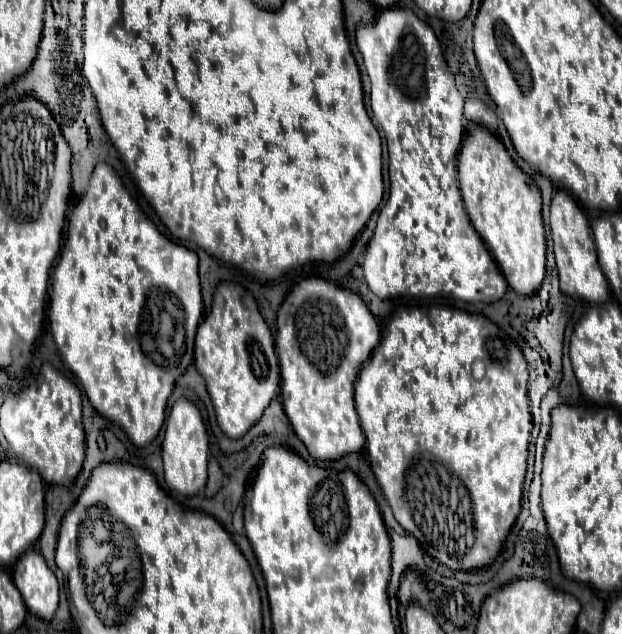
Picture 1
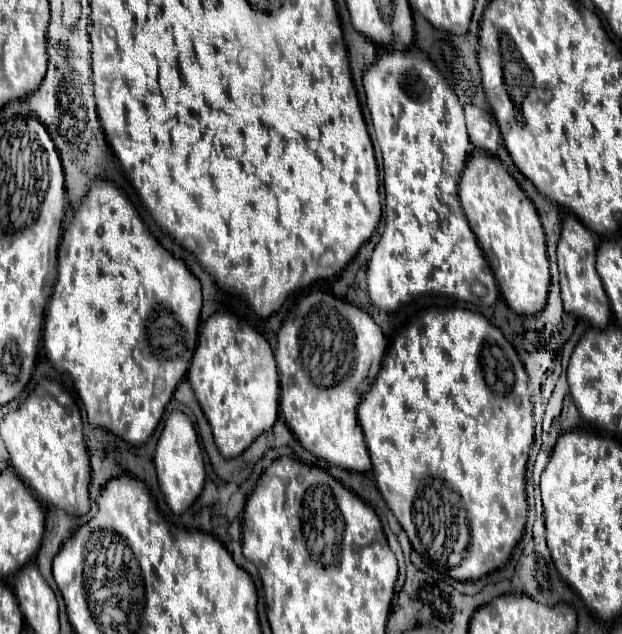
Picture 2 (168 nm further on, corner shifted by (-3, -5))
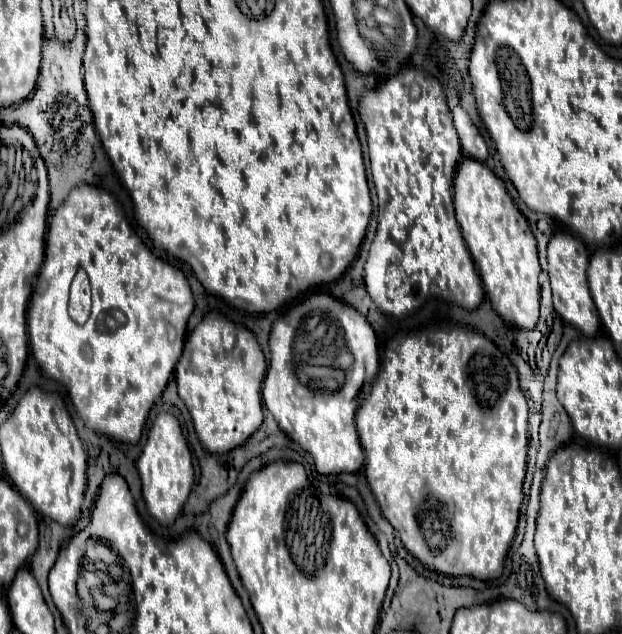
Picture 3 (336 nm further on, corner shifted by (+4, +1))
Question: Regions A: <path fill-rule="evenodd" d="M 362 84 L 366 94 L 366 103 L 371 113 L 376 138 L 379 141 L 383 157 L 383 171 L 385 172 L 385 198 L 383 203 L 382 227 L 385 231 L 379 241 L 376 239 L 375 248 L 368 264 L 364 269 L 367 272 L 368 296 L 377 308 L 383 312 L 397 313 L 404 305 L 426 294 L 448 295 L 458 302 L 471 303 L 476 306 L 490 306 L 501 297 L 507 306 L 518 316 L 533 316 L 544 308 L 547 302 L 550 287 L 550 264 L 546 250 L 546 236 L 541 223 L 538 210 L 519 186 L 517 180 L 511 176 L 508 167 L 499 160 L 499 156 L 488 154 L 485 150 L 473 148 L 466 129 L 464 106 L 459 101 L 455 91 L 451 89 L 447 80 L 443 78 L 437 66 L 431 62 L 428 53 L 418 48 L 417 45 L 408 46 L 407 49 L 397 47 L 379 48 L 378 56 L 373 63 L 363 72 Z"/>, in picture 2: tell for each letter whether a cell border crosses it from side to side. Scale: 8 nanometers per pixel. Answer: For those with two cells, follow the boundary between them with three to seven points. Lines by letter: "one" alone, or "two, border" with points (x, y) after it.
A: two, border (473, 148), (461, 171), (457, 196), (464, 217), (484, 254), (501, 296)

